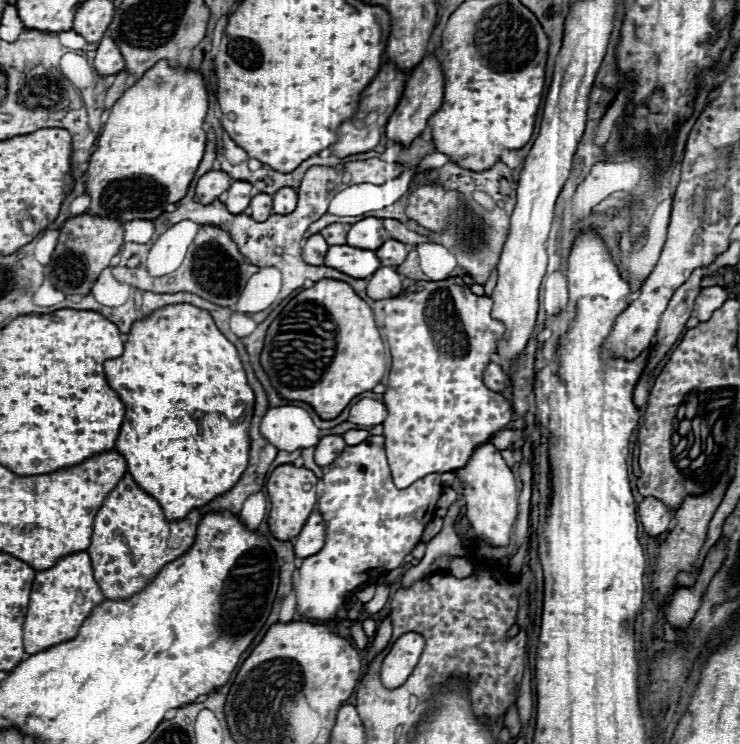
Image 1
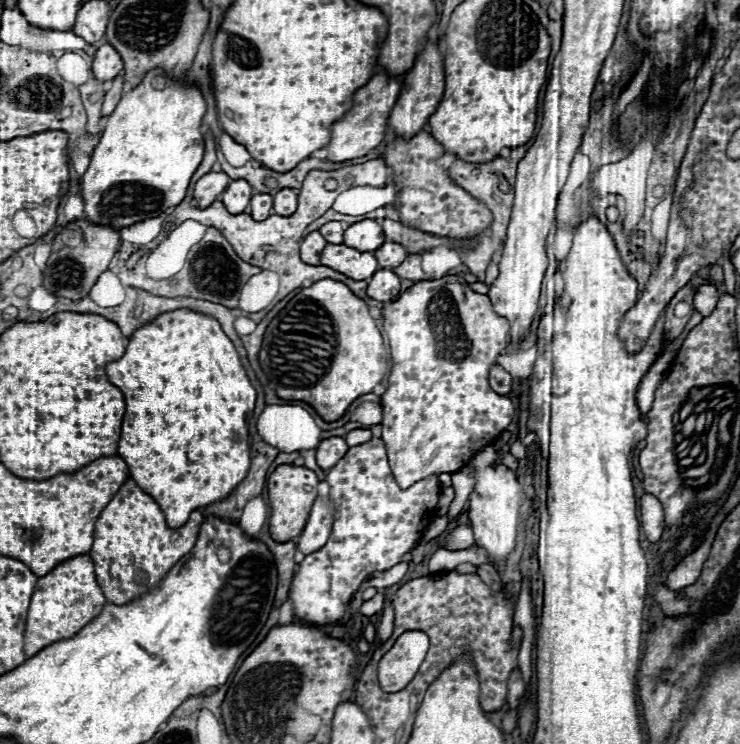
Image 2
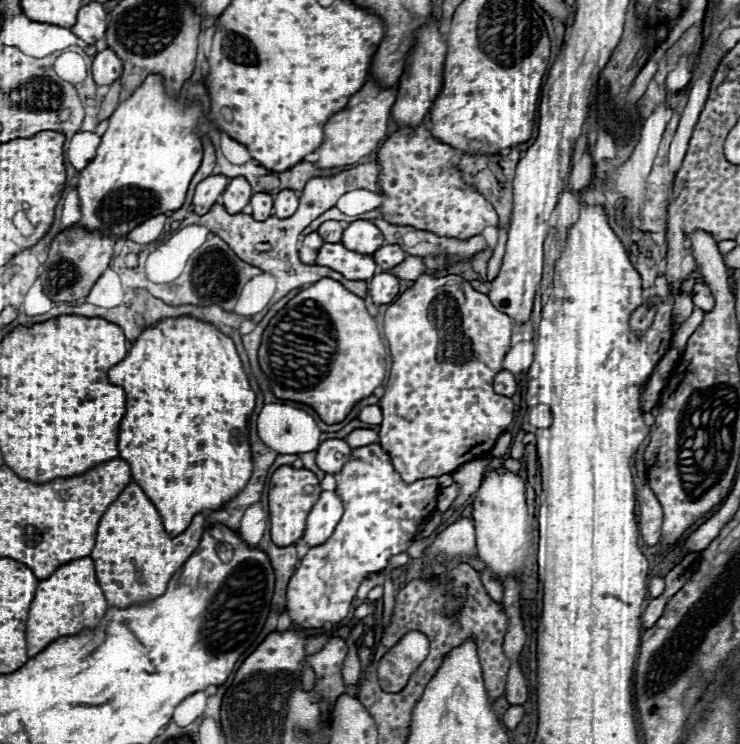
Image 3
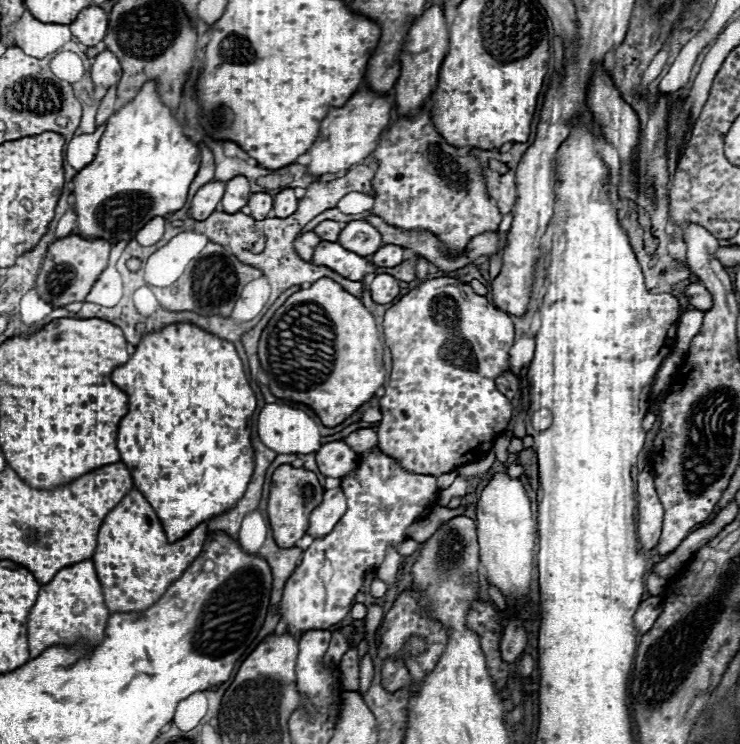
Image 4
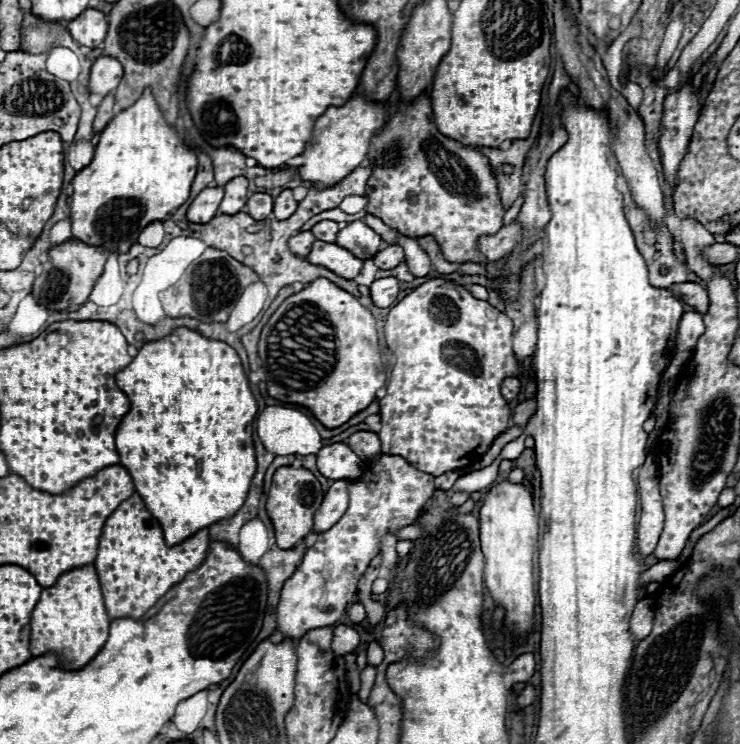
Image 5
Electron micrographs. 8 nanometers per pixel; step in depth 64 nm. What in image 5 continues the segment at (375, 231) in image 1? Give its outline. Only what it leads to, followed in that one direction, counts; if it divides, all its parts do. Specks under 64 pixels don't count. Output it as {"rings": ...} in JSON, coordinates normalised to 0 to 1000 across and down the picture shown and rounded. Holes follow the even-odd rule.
{"rings":[[[489,296],[468,301],[454,317],[454,328],[470,333],[486,349],[500,349],[514,336],[514,325],[516,320]]]}

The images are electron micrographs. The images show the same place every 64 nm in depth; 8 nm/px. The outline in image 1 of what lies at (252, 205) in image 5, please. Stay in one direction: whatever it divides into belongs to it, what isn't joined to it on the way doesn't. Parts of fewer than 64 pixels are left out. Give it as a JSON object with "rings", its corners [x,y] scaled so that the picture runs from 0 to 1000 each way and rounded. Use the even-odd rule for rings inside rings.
{"rings":[[[346,261],[338,272],[338,280],[341,280],[341,293],[349,298],[357,298],[368,288],[368,263]]]}

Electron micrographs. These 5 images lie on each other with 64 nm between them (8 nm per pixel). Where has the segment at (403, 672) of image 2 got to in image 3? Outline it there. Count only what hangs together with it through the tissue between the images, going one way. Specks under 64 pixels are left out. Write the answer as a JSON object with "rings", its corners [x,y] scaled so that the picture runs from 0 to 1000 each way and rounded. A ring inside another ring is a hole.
{"rings":[[[551,849],[511,892],[511,911],[518,929],[539,930],[554,906],[578,882],[578,858],[570,849]]]}

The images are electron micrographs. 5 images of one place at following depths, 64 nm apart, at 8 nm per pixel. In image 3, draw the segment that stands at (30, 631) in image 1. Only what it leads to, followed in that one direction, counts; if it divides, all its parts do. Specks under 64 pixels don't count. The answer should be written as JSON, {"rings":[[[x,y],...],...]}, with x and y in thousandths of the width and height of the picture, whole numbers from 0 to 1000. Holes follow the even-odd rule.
{"rings":[[[122,750],[97,753],[81,761],[68,777],[51,785],[49,801],[41,812],[38,836],[35,836],[35,868],[38,882],[46,884],[54,879],[65,866],[76,863],[84,855],[103,855],[111,847],[127,847],[135,841],[146,820],[143,804],[127,772],[127,755]]]}

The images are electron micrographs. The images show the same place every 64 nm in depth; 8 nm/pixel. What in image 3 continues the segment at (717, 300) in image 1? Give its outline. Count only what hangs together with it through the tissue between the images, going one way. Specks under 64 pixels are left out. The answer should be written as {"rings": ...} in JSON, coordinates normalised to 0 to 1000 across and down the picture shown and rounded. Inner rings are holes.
{"rings":[[[938,382],[938,387],[935,387],[935,406],[938,406],[941,414],[946,414],[951,419],[959,419],[965,414],[965,398],[957,390],[954,382]]]}

